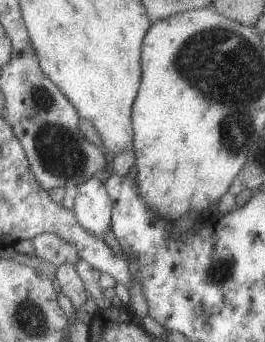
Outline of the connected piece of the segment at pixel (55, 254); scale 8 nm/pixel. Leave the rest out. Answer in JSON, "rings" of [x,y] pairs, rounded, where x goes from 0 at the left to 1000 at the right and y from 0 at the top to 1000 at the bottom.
{"rings":[[[158,681],[136,696],[121,696],[128,713],[132,746],[143,757],[158,754],[196,766],[211,778],[234,778],[249,766],[283,769],[302,749],[287,719],[272,719],[249,702],[234,702],[226,690],[204,681]]]}

